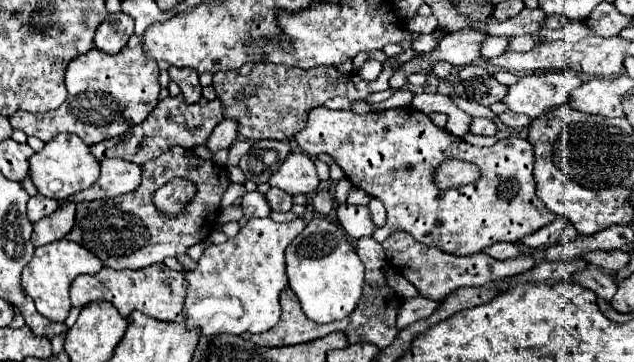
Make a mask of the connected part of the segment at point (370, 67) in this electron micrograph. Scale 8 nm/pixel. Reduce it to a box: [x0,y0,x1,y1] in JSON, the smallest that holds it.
[360,59,382,81]

